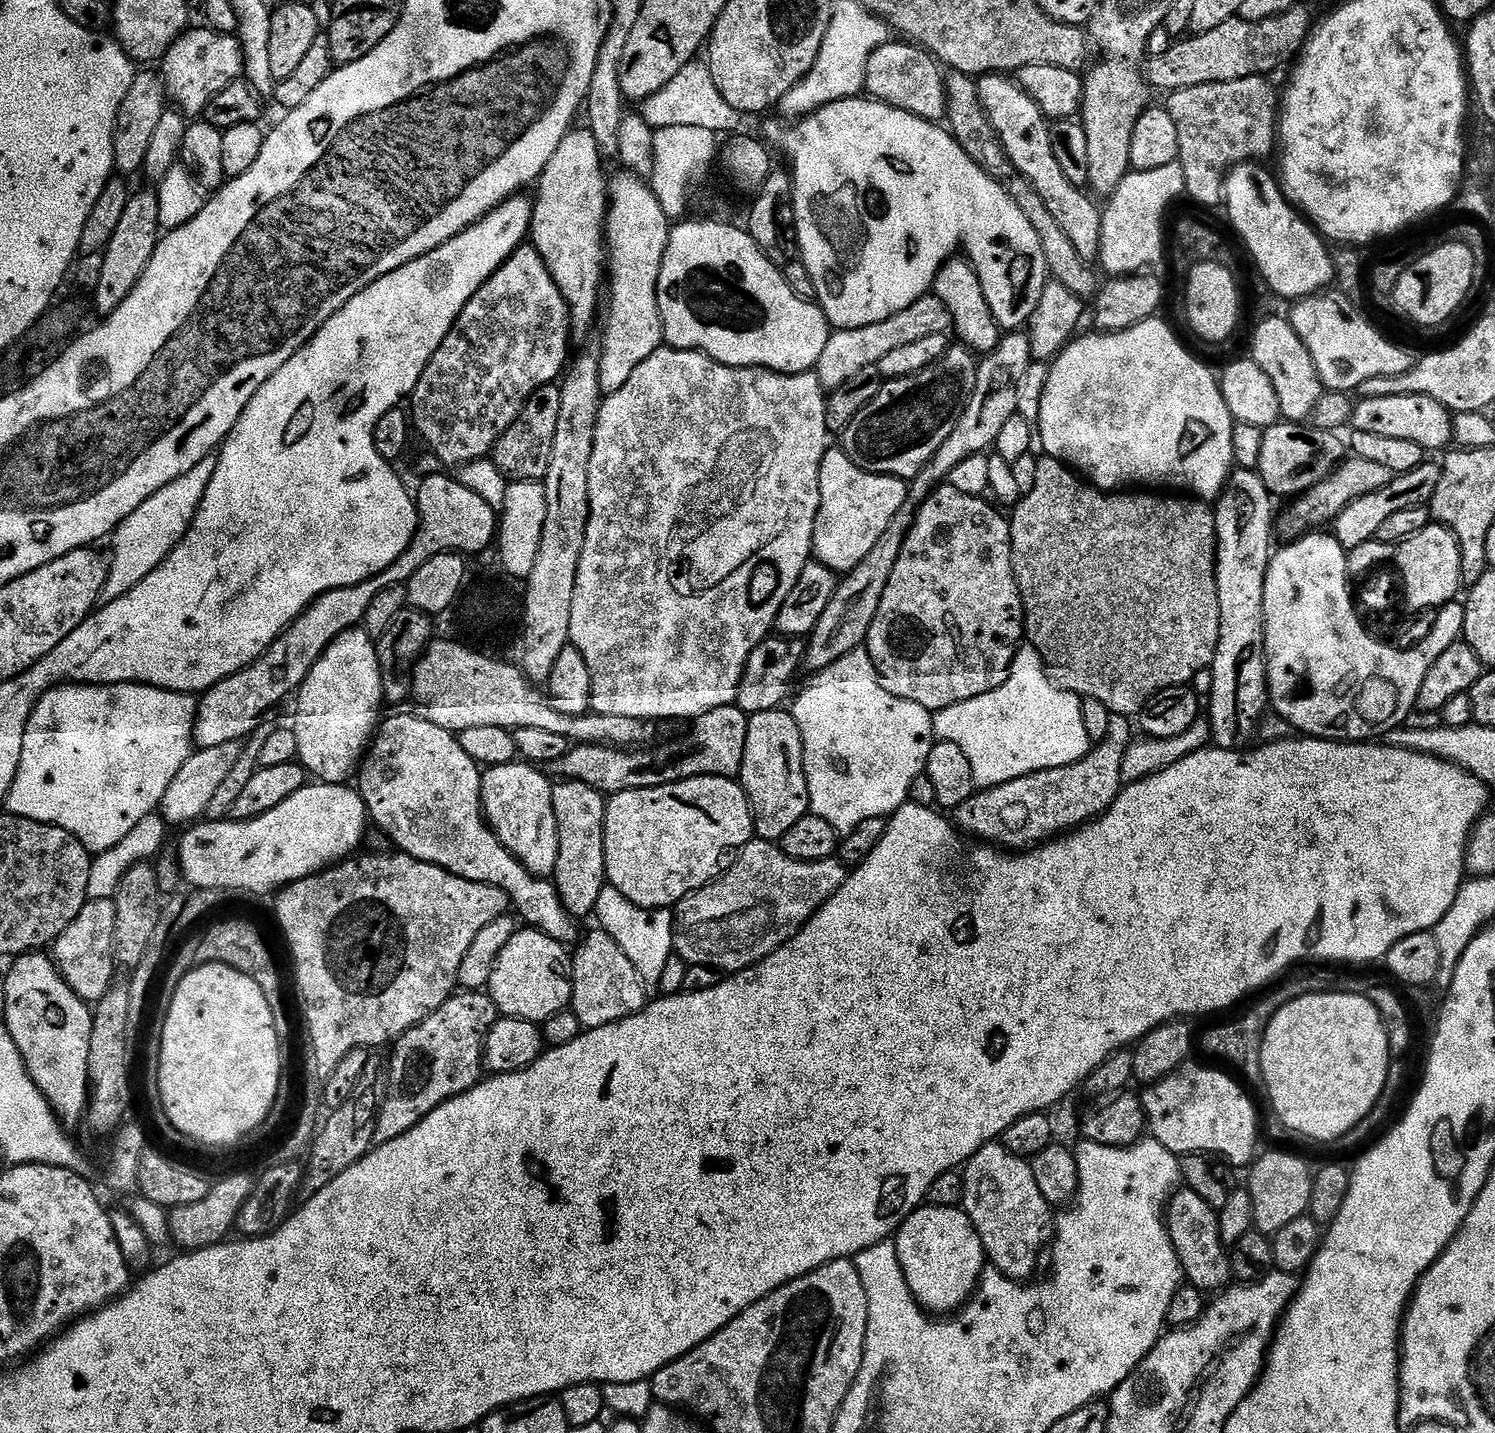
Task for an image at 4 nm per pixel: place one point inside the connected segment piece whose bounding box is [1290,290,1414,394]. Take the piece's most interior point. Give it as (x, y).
(1347, 349)

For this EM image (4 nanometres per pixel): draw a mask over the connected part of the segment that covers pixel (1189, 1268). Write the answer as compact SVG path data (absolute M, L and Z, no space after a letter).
M1184 1186L1173 1195L1166 1205L1166 1223L1168 1237L1178 1254L1183 1279L1191 1287L1197 1288L1205 1294L1216 1294L1227 1289L1233 1279L1232 1265L1229 1253L1220 1237L1220 1218L1217 1209L1202 1202L1202 1198L1198 1198L1198 1194L1194 1194Z

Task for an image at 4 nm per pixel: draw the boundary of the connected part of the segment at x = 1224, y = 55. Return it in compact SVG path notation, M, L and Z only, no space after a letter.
M1297 2L1280 15L1264 20L1233 18L1209 32L1175 41L1164 54L1149 57L1142 71L1153 89L1160 88L1165 92L1209 84L1215 80L1272 74L1268 72L1288 59L1291 61L1303 49L1313 28L1312 12L1303 2Z

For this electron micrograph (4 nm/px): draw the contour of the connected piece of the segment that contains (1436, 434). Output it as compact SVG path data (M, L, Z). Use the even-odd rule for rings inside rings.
M1386 394L1385 396L1365 396L1357 399L1352 405L1351 427L1358 432L1382 434L1383 437L1406 438L1418 442L1425 450L1432 448L1447 449L1453 443L1453 413L1442 402L1426 394Z

